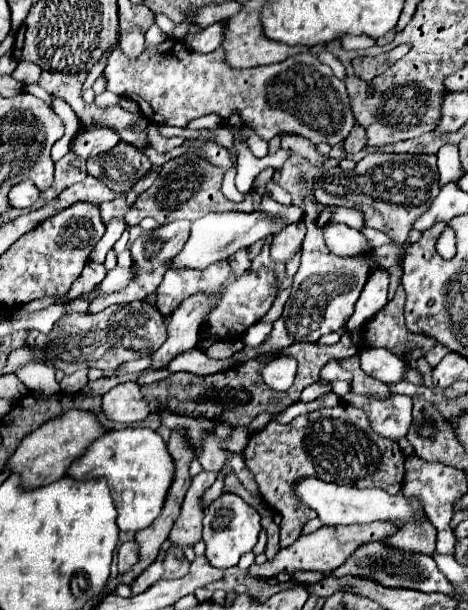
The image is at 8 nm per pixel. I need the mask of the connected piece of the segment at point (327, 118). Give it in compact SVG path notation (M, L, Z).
M171 38L159 46L147 46L137 60L129 60L121 48L115 48L107 58L103 78L109 92L137 102L139 110L155 124L185 126L189 120L211 112L227 118L239 110L243 122L249 122L263 140L289 132L301 134L315 144L327 142L331 146L343 142L355 126L343 80L321 64L315 52L303 52L279 64L241 70L227 64L223 48L197 54Z

